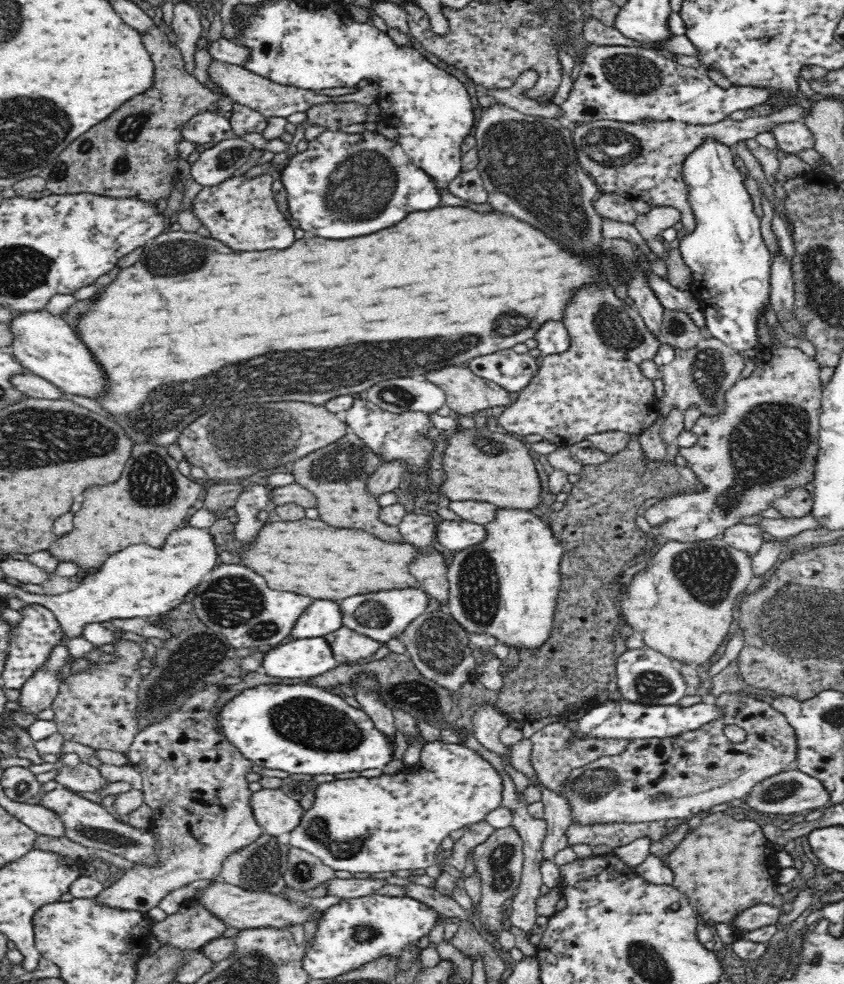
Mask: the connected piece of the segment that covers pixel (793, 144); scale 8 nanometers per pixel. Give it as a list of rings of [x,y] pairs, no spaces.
[[[800,121],[778,123],[768,130],[774,134],[777,146],[786,152],[797,154],[799,150],[814,147],[813,134]]]

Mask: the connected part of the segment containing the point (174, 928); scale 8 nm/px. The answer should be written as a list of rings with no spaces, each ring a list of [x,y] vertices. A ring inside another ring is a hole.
[[[195,899],[189,900],[176,914],[151,924],[151,936],[161,946],[171,946],[184,952],[198,951],[207,942],[220,937],[225,924],[208,912]]]

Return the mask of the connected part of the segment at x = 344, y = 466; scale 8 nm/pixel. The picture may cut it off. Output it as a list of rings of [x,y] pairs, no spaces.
[[[348,431],[336,442],[289,463],[289,472],[294,477],[294,483],[315,496],[318,520],[334,528],[362,530],[372,533],[378,540],[402,544],[405,542],[404,535],[398,532],[398,525],[389,525],[382,521],[377,496],[368,491],[368,482],[382,463],[380,455],[363,444],[356,433]]]

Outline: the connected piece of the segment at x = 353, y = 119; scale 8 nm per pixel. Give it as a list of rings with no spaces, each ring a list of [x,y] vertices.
[[[357,102],[318,104],[307,110],[307,121],[332,131],[341,126],[366,121],[367,109],[368,106]]]

